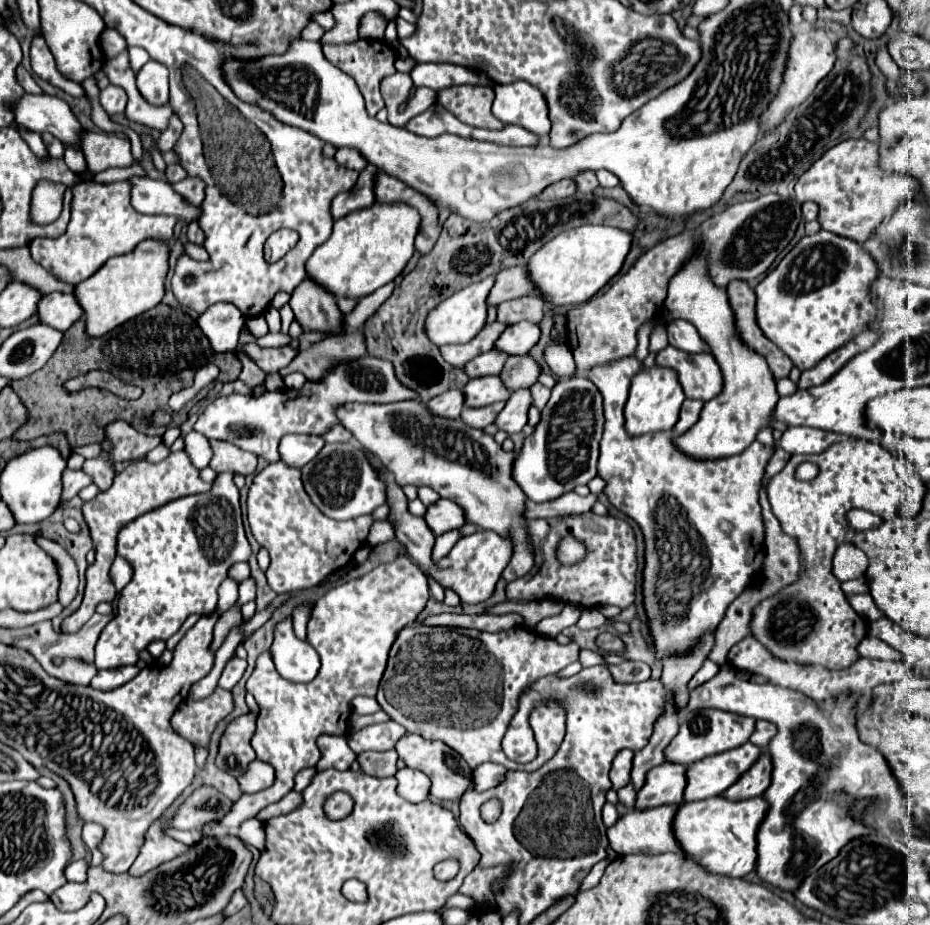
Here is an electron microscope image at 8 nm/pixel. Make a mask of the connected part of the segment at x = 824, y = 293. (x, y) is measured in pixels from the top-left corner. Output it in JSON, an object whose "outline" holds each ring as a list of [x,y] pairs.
{"outline":[[[821,230],[821,232],[813,234],[813,236],[805,236],[805,238],[801,238],[801,240],[797,242],[797,246],[779,262],[779,266],[777,266],[773,272],[769,272],[769,274],[757,284],[755,292],[757,292],[757,318],[759,318],[759,328],[763,330],[763,334],[767,334],[767,338],[771,338],[771,342],[775,342],[783,352],[787,352],[787,356],[793,360],[793,364],[795,364],[799,370],[807,370],[807,368],[815,366],[821,358],[825,358],[827,354],[831,354],[833,350],[837,350],[839,346],[843,346],[845,342],[849,342],[851,338],[855,338],[857,334],[869,330],[873,322],[877,322],[877,318],[881,316],[881,306],[877,304],[877,296],[871,292],[871,284],[873,284],[879,276],[881,276],[881,274],[879,274],[877,262],[871,258],[871,254],[869,254],[859,242],[853,242],[853,240],[843,238],[843,236],[839,236],[839,234],[831,234],[831,232],[827,232],[827,230]]]}

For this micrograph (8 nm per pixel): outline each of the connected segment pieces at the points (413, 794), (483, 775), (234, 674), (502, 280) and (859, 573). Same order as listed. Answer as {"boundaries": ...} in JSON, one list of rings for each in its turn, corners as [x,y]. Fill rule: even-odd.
{"boundaries":[[[[403,768],[397,772],[395,776],[399,780],[397,792],[399,796],[403,796],[409,802],[423,802],[429,796],[429,778],[421,772],[421,770],[413,770],[413,768]]],[[[481,764],[477,768],[473,768],[473,784],[471,788],[477,792],[489,790],[491,786],[497,786],[503,780],[503,774],[507,770],[499,764]]],[[[231,658],[231,660],[229,660],[229,664],[225,666],[225,670],[223,670],[221,678],[219,678],[219,686],[221,686],[223,690],[231,690],[231,688],[241,680],[241,676],[243,676],[245,668],[247,668],[247,660]]],[[[525,266],[505,268],[495,276],[495,284],[487,296],[487,306],[499,306],[501,302],[519,298],[519,296],[535,296],[535,286],[527,282]]],[[[841,544],[833,558],[833,574],[841,582],[863,578],[867,572],[867,564],[867,556],[861,548],[853,544]]]]}

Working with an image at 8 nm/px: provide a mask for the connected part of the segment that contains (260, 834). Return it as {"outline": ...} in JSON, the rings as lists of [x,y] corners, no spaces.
{"outline":[[[249,818],[241,824],[239,828],[239,838],[243,842],[247,842],[249,846],[255,846],[259,852],[265,850],[265,830],[263,830],[263,822],[259,818]]]}

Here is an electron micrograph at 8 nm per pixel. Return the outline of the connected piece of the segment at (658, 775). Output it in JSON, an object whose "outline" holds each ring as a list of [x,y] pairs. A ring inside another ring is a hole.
{"outline":[[[663,762],[647,772],[643,788],[637,792],[635,810],[649,810],[665,804],[683,804],[685,766]]]}

